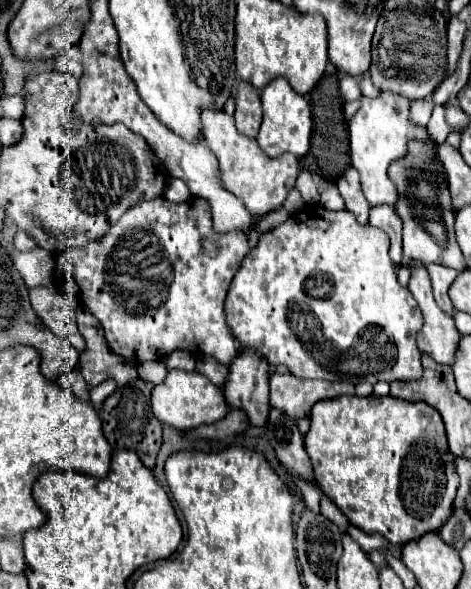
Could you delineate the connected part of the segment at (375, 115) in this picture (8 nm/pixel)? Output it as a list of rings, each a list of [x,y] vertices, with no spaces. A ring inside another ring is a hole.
[[[382,92],[376,98],[366,98],[360,96],[360,108],[352,116],[348,124],[350,132],[350,160],[352,166],[360,172],[360,182],[362,182],[362,192],[370,206],[378,204],[396,204],[396,186],[388,180],[388,166],[402,158],[406,154],[406,142],[408,140],[426,140],[426,128],[414,126],[408,122],[408,108],[410,100],[404,96],[392,94],[392,92]]]

